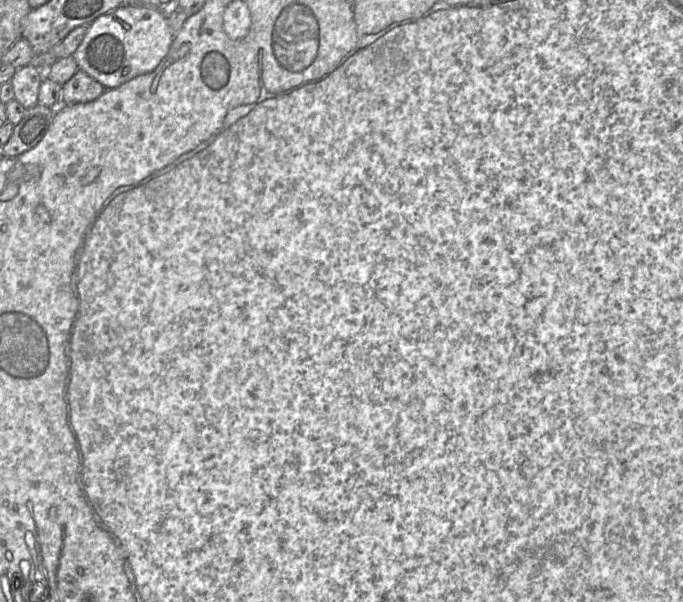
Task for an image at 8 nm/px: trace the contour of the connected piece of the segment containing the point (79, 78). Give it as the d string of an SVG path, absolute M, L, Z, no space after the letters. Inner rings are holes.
M78 69L62 85L62 104L87 103L98 98L105 90L98 81Z

